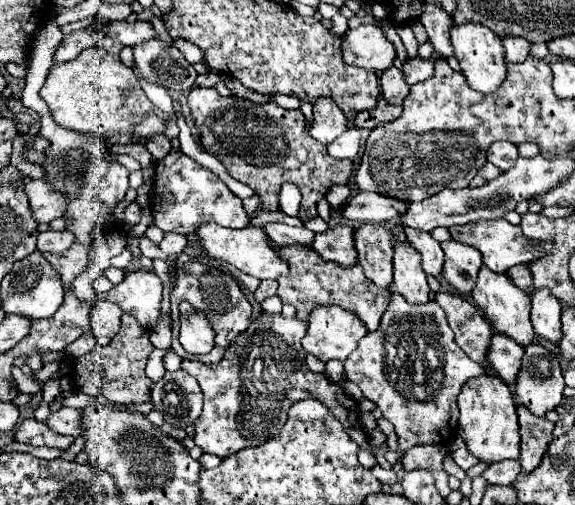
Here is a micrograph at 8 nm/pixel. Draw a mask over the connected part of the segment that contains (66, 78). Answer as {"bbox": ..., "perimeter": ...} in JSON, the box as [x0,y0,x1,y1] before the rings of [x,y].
{"bbox":[40,45,152,139],"perimeter":[[[100,45],[82,51],[76,59],[54,63],[40,97],[48,103],[50,115],[66,129],[92,133],[108,139],[118,133],[132,131],[146,115],[152,113],[152,101],[140,87],[136,73],[122,65],[118,55],[106,53]]]}

